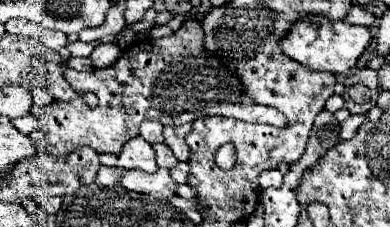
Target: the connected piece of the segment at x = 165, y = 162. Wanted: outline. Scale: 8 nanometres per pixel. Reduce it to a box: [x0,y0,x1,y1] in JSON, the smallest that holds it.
[153,143,177,169]

